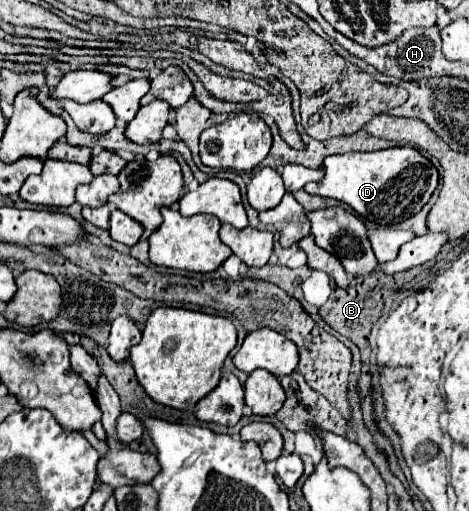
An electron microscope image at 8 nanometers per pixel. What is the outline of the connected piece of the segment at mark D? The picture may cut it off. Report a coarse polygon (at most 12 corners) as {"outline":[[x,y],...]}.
{"outline":[[412,147],[324,159],[304,187],[394,225],[438,187]]}

